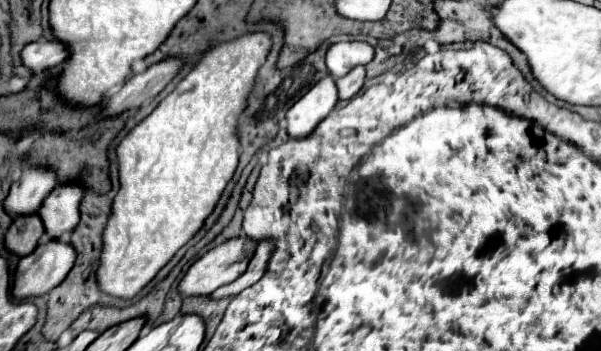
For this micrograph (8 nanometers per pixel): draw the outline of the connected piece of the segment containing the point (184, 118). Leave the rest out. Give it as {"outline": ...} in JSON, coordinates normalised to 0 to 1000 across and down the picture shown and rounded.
{"outline":[[[419,94],[349,140],[296,248],[200,402],[193,425],[200,459],[200,544],[173,652],[173,709],[163,761],[163,801],[173,835],[220,852],[256,795],[290,721],[326,670],[339,624],[353,607],[353,590],[393,487],[399,419],[393,396],[393,339],[409,299],[433,185],[449,151],[449,128],[449,100]]]}

